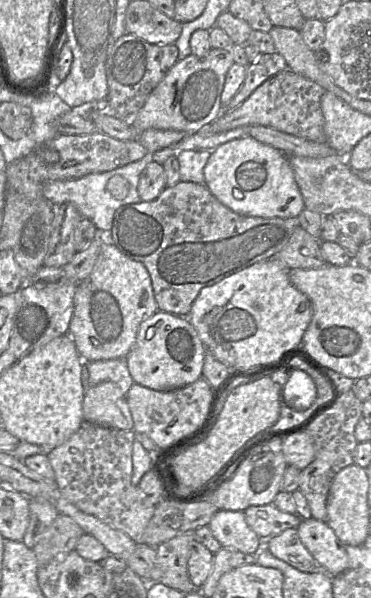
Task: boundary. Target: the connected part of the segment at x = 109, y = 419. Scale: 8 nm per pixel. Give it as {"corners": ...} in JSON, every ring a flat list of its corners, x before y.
{"corners":[[111,381,87,388,83,400,83,415,86,421,94,424,123,430,134,429,127,394]]}

